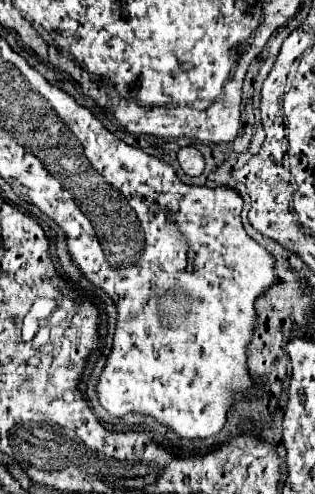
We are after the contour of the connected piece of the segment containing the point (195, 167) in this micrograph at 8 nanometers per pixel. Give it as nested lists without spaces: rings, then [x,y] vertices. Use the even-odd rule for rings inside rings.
[[[183,147],[183,149],[179,149],[177,157],[179,157],[181,169],[183,169],[187,175],[195,177],[195,175],[201,175],[201,173],[203,173],[205,159],[203,159],[203,155],[201,155],[199,149],[195,149],[195,147]]]

